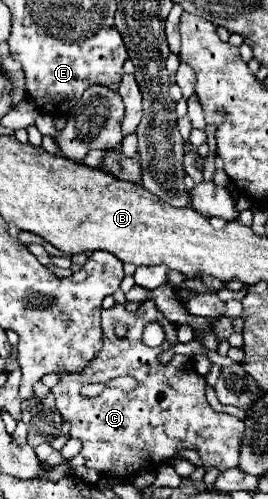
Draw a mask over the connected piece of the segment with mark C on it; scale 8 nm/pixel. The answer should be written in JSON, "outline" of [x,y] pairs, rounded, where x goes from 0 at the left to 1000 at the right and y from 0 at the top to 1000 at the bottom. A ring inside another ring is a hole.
{"outline":[[[571,603],[526,607],[526,615],[504,627],[481,627],[466,611],[422,611],[414,619],[377,623],[384,643],[384,699],[369,715],[310,739],[310,747],[235,747],[213,776],[198,776],[198,792],[213,800],[213,820],[228,824],[228,836],[265,848],[265,876],[287,876],[310,884],[310,916],[325,920],[325,936],[369,944],[384,956],[422,960],[489,960],[519,944],[586,944],[616,920],[653,912],[675,900],[728,900],[750,912],[757,936],[810,936],[817,944],[884,936],[892,928],[892,892],[907,876],[907,844],[847,832],[847,828],[802,828],[787,812],[765,800],[765,756],[735,752],[720,739],[713,715],[653,711],[631,731],[593,731],[586,711],[608,707],[623,695],[660,687],[660,655],[631,647],[571,611]],[[466,643],[481,651],[481,671],[466,679],[437,679],[422,667],[422,647]],[[586,643],[616,659],[616,687],[586,699],[563,699],[534,687],[534,659],[549,647]],[[444,752],[496,752],[511,760],[511,776],[481,788],[422,776],[392,776],[377,792],[347,800],[317,800],[295,784],[317,768],[407,768],[422,756]]]}

